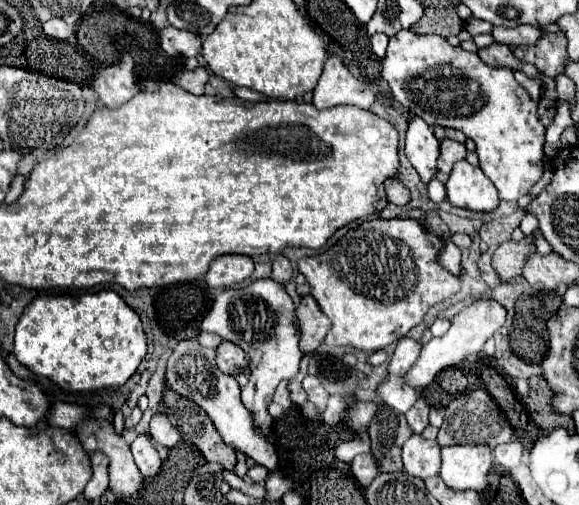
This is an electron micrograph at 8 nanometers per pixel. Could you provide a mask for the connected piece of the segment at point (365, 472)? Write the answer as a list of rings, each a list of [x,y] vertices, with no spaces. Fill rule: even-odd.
[[[371,454],[355,456],[353,462],[350,463],[350,472],[363,488],[367,488],[375,480],[375,476],[381,474],[379,464],[377,464],[377,460]]]

